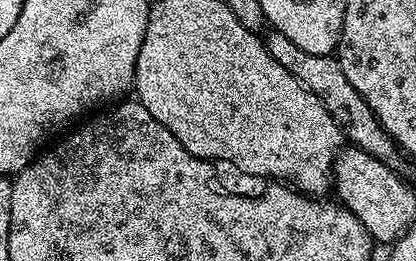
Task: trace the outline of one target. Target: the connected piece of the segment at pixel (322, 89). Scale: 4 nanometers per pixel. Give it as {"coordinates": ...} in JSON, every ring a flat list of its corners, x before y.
{"coordinates":[[271,30,268,35,265,38,268,52,300,84,323,102,324,108,340,127,346,141,385,163,394,163,395,154,397,155,396,144,381,128,381,124,378,123,373,112,367,106,366,100,351,86,351,82,343,74,342,67,339,66,336,57,331,54,328,56,307,54,305,50,295,46,285,34,279,31]]}

